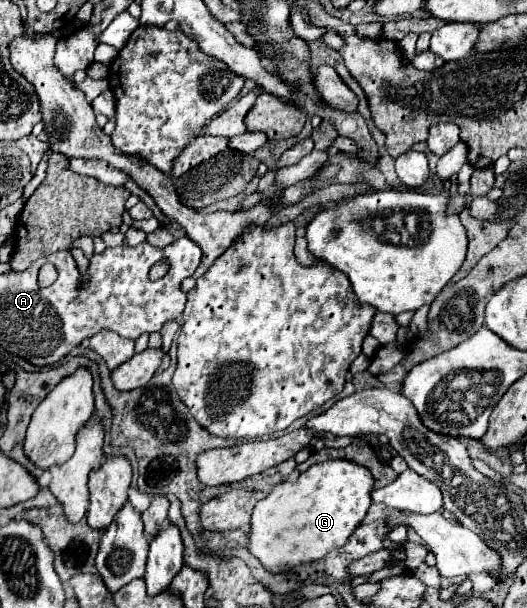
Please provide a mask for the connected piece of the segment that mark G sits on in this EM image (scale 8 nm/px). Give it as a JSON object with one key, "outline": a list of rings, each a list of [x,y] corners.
{"outline":[[[329,460],[323,464],[311,466],[307,472],[301,472],[295,482],[279,482],[273,486],[271,494],[255,504],[251,516],[251,542],[249,550],[259,558],[259,562],[271,572],[283,572],[297,564],[325,558],[333,548],[343,546],[351,534],[357,530],[371,506],[371,490],[375,478],[369,468],[357,466],[353,460]]]}

